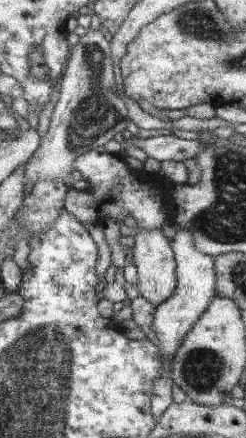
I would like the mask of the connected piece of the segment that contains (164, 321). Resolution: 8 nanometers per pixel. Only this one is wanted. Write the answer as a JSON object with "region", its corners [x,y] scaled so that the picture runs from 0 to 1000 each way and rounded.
{"region":[[[744,521],[715,532],[703,543],[699,573],[711,575],[715,596],[715,662],[699,678],[650,692],[630,705],[622,726],[622,751],[650,779],[650,801],[663,801],[667,817],[703,826],[715,797],[748,781],[748,769],[764,756],[797,740],[797,733],[841,710],[846,696],[882,676],[874,587],[797,566],[780,537]]]}

